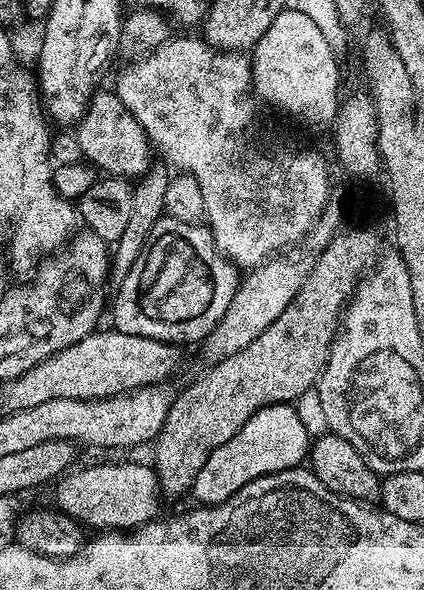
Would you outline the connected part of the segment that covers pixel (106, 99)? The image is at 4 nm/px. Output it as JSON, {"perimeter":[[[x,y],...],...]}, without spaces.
{"perimeter":[[[97,89],[88,103],[86,112],[74,127],[81,155],[97,171],[113,178],[138,180],[150,165],[150,143],[144,135],[144,129],[134,120],[134,116],[122,104],[122,100],[111,89]]]}

